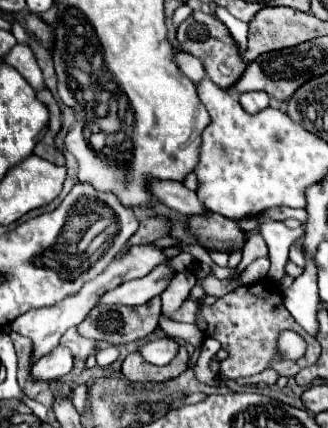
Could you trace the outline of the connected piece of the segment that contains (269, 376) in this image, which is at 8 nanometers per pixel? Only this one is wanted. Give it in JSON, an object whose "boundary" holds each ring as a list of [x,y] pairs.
{"boundary":[[[267,368],[267,370],[263,370],[263,372],[259,372],[259,374],[255,374],[255,376],[247,376],[247,378],[237,378],[237,384],[247,384],[247,386],[251,386],[251,384],[259,384],[259,382],[265,382],[267,386],[273,386],[275,382],[277,382],[277,372],[273,370],[273,368]]]}

